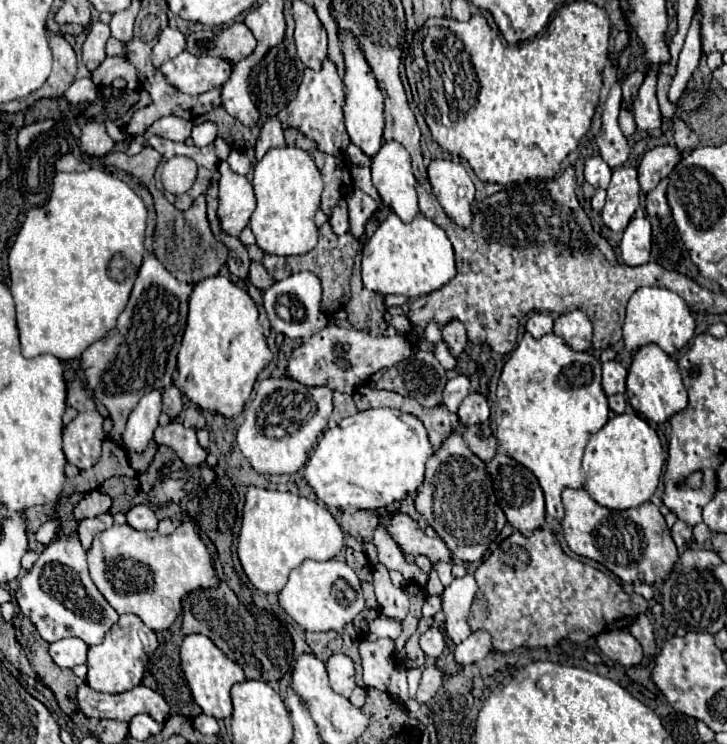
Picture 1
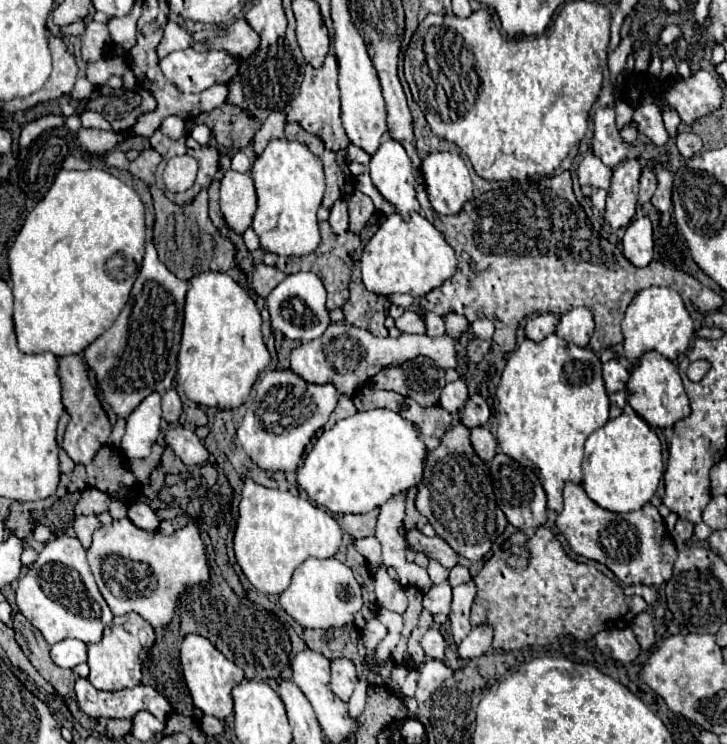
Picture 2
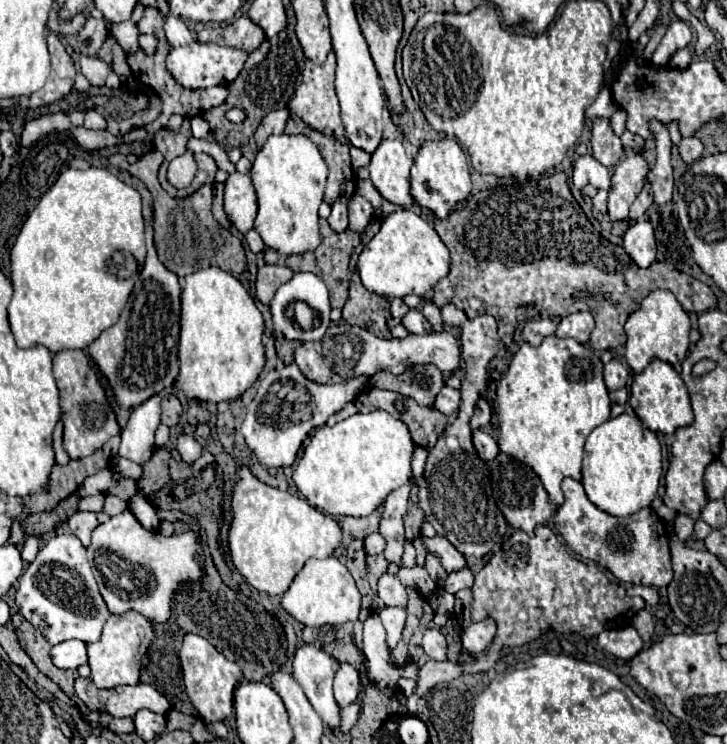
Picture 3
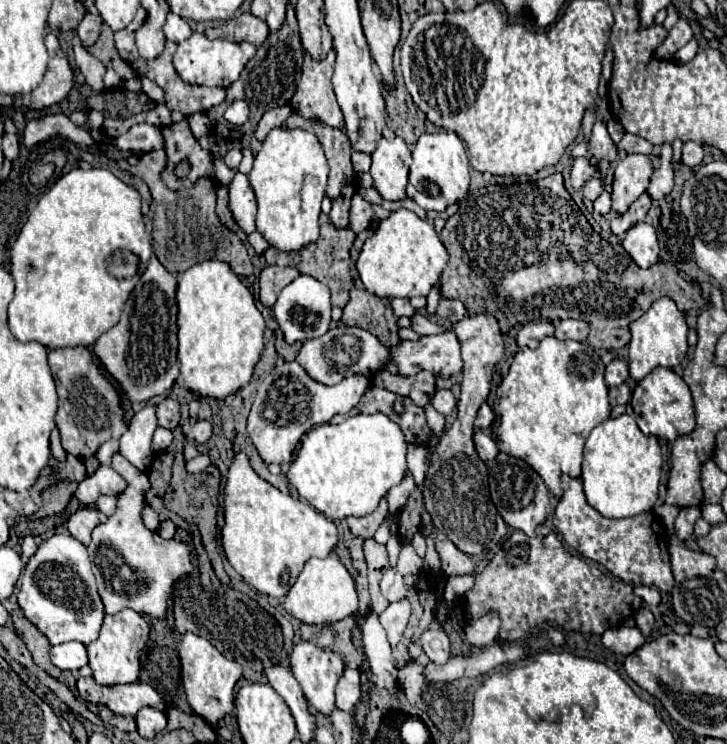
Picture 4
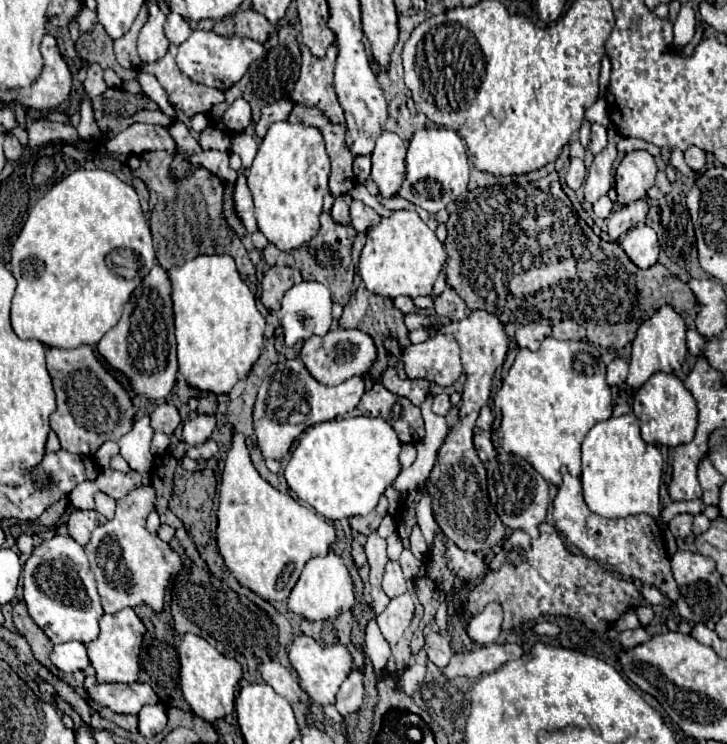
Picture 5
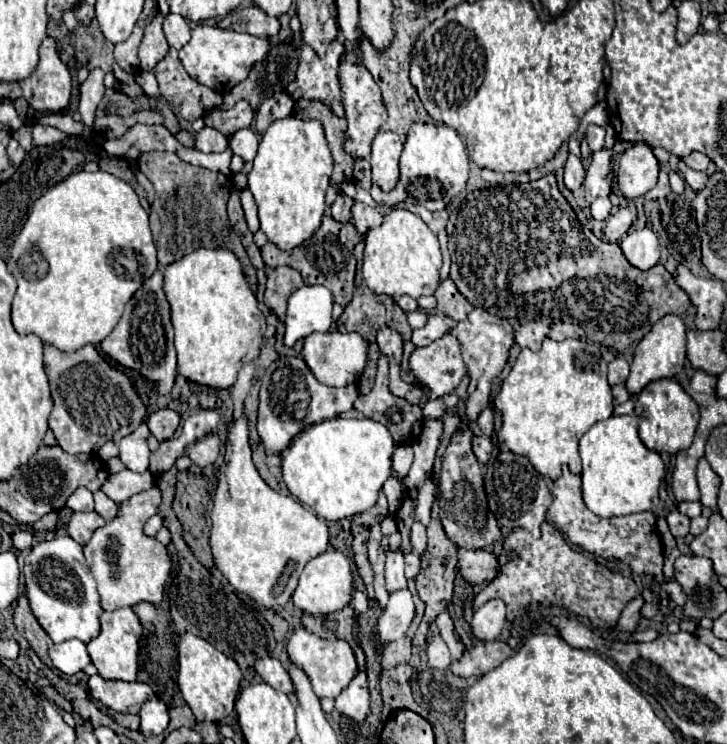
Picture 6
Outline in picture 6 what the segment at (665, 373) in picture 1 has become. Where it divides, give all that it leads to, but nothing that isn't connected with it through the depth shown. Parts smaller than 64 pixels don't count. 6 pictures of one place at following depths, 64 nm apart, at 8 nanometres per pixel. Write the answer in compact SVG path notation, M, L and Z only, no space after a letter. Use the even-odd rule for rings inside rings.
M660 378L648 384L634 398L634 414L640 418L640 438L644 446L668 454L676 454L688 448L688 444L692 444L694 430L700 420L698 404L684 392L680 382L674 378Z

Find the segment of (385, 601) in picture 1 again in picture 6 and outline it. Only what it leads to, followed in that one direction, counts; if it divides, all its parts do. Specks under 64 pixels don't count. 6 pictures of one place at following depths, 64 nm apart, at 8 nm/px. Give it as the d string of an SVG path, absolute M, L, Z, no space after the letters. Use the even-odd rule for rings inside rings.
M388 552L386 556L386 590L396 592L406 588L404 576L404 554L402 552Z

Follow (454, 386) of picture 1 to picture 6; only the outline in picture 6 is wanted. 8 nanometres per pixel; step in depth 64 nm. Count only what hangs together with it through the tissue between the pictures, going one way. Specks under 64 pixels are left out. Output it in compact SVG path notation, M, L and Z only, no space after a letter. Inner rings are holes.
M436 398L436 400L430 400L430 402L422 404L422 412L424 412L426 418L440 418L440 416L444 416L444 412L446 412L444 400Z

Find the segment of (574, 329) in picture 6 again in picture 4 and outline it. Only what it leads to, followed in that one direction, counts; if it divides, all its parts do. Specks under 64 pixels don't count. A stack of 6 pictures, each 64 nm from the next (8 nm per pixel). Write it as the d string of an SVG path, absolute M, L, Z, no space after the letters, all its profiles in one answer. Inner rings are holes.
M562 320L558 326L556 326L556 332L554 336L558 340L578 340L578 342L584 342L588 338L588 332L590 332L590 324L586 320Z

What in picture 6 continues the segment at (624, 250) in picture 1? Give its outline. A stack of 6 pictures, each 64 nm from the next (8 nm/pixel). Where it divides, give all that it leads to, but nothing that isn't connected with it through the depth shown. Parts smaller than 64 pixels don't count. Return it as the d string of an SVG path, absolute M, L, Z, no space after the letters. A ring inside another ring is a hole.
M636 228L628 232L620 240L620 248L626 260L640 270L650 270L660 258L660 242L650 228Z

